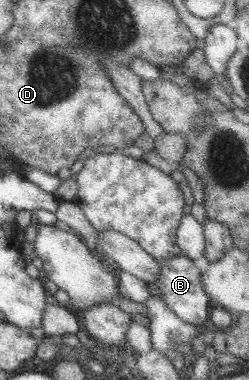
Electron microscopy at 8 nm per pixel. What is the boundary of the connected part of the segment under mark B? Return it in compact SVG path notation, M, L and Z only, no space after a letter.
M172 256L168 259L158 260L159 271L157 271L156 287L160 291L162 301L166 303L166 307L184 323L190 325L202 325L209 315L210 298L204 292L201 285L201 274L195 267L192 260L186 256Z

